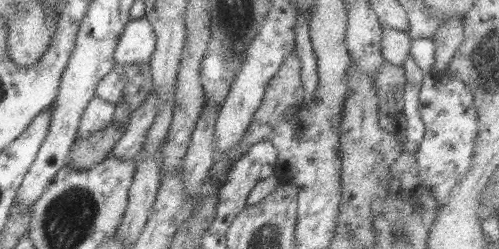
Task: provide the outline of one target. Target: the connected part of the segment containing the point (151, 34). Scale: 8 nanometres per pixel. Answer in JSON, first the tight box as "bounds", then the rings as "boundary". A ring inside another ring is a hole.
{"bounds":[113,19,157,66],"boundary":[[[132,19],[118,40],[113,53],[118,66],[150,63],[157,38],[152,25],[145,19]]]}

